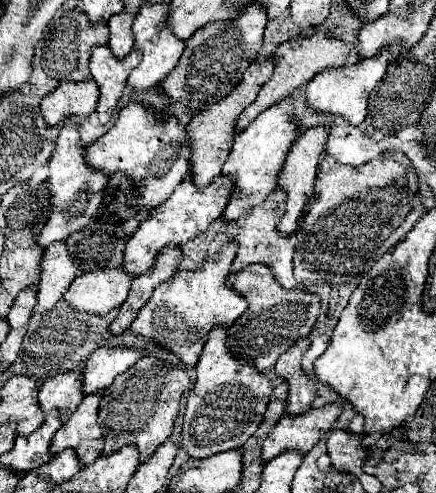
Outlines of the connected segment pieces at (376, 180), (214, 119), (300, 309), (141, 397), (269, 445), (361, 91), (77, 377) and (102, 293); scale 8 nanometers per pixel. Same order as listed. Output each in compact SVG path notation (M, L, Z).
M387 150L379 158L359 168L341 166L331 156L323 158L319 164L319 174L315 178L311 204L297 228L297 250L293 256L295 278L301 284L337 286L345 282L355 282L359 276L367 274L367 270L371 270L371 266L379 260L379 250L383 242L409 214L417 186L419 178L413 172L413 164L399 150Z
M265 60L261 64L253 62L249 68L247 68L247 74L243 76L241 84L237 84L237 88L225 96L223 100L219 100L217 104L209 106L205 114L193 114L191 122L187 124L187 138L189 138L189 148L191 148L191 178L193 178L193 184L197 188L205 188L221 170L223 162L227 160L227 154L231 150L231 144L233 144L233 136L235 136L235 122L239 118L239 114L251 104L255 102L257 98L257 92L261 88L261 84L269 78L269 74L273 72L273 62L271 60Z
M249 264L235 274L233 290L241 292L247 300L247 310L243 316L227 330L227 348L235 358L249 362L257 372L269 370L277 358L295 344L295 340L309 336L315 318L319 314L319 298L301 290L283 290L267 266Z
M183 364L131 366L127 372L117 376L113 384L103 392L97 412L97 420L105 438L103 454L117 452L123 446L137 446L139 462L143 464L173 432L181 396L191 384L187 370L189 368Z
M327 404L323 408L309 410L299 416L283 416L263 442L263 462L273 460L285 450L297 450L299 454L307 454L321 440L321 436L331 430L339 414L339 404Z
M393 44L385 50L379 52L379 56L363 60L359 64L351 64L349 68L333 68L327 72L317 74L309 84L307 84L307 108L311 108L317 114L335 114L341 116L345 120L349 120L349 124L361 126L365 116L367 116L367 98L369 92L375 88L375 84L383 78L387 64L399 56L399 46Z
M85 360L73 372L53 376L41 386L39 406L41 406L43 414L57 410L61 416L61 422L69 420L69 416L75 412L75 408L83 400L83 390L81 390L81 386L83 386L83 382L81 382L83 364L85 364Z
M97 270L77 276L63 300L73 310L103 316L125 302L129 286L131 276L123 270Z

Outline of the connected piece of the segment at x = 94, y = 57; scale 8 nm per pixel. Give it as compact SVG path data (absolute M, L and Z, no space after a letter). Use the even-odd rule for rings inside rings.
M95 46L89 58L89 70L91 78L99 88L99 100L97 100L97 118L101 124L107 124L113 116L113 110L117 106L117 100L121 98L121 92L125 88L125 82L133 68L139 66L139 52L129 52L123 60L115 60L109 46Z

